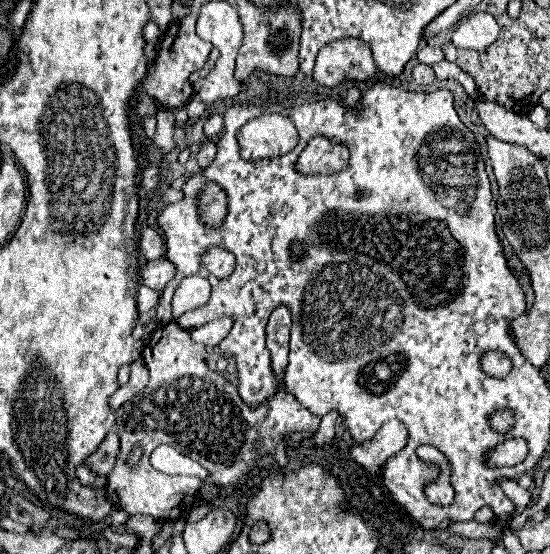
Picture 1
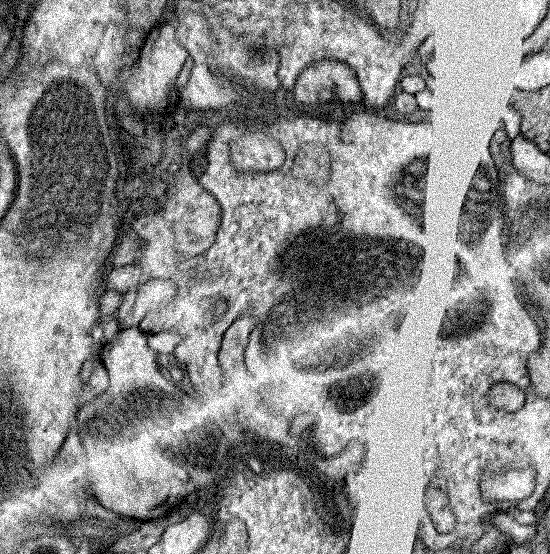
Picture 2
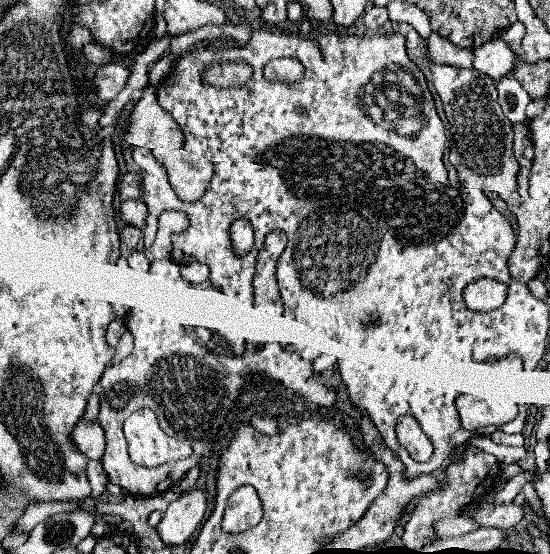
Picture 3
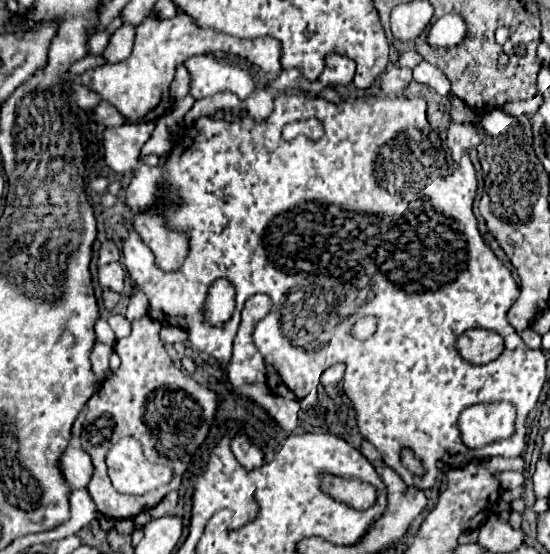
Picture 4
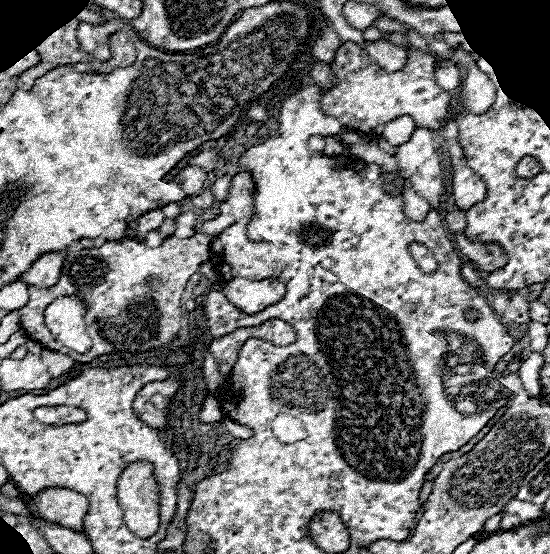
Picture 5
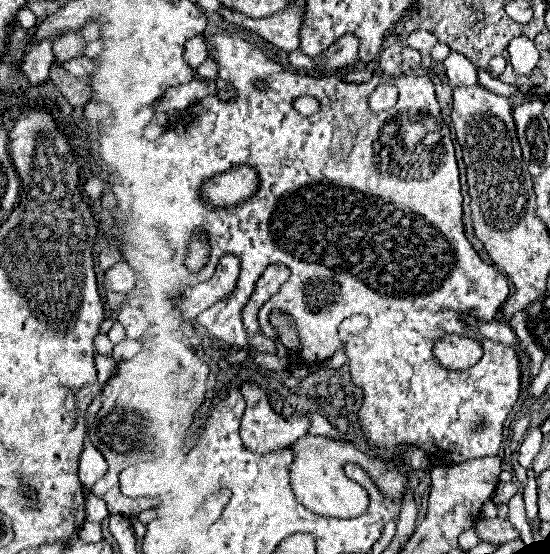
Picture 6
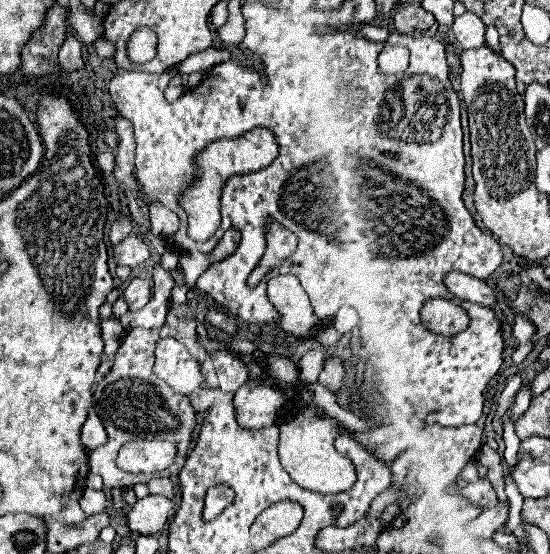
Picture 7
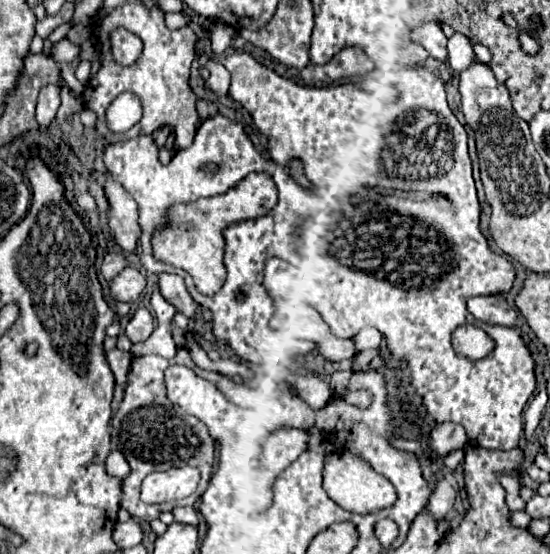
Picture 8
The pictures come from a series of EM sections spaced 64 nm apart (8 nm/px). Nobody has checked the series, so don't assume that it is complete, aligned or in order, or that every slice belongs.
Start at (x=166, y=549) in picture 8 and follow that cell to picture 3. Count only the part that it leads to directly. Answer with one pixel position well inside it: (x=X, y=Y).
(x=184, y=516)

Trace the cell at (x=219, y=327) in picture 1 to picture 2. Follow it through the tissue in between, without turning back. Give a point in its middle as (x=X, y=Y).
(x=164, y=342)

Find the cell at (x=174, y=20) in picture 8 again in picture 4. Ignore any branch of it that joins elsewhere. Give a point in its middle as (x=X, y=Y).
(x=164, y=8)

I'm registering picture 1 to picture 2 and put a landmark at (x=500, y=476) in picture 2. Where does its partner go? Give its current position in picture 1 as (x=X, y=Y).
(x=496, y=444)

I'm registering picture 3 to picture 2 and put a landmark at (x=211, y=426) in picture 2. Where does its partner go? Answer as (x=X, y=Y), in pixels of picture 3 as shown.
(x=224, y=398)

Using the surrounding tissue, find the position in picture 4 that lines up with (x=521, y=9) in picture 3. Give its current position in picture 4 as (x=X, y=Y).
(x=543, y=78)

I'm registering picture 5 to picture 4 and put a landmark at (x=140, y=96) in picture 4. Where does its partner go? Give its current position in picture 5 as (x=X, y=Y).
(x=362, y=105)

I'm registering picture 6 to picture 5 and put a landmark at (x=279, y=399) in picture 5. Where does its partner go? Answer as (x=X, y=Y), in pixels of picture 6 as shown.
(x=324, y=319)

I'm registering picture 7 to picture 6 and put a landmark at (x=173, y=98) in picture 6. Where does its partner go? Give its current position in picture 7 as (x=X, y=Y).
(x=192, y=61)

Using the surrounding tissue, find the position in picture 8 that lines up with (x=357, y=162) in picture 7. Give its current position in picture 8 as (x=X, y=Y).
(x=373, y=199)

